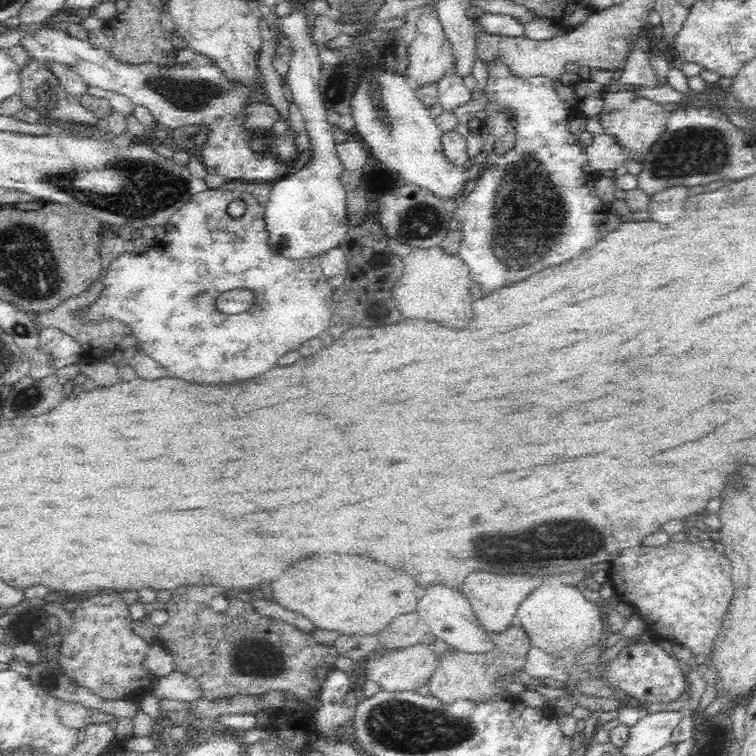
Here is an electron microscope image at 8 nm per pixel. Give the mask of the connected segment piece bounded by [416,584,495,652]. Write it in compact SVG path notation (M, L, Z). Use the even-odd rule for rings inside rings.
M444 584L428 586L422 594L422 598L418 600L417 608L416 612L429 626L429 630L435 635L435 638L447 642L450 647L464 652L488 652L495 648L489 638L490 634L478 622L470 601L458 590L452 590Z

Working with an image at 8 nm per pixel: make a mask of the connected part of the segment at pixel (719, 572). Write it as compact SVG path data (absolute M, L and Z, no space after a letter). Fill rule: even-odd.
M670 542L665 546L647 546L641 543L622 550L614 562L610 562L610 576L617 599L630 604L647 622L650 635L664 636L667 640L690 648L694 655L708 655L718 636L718 631L732 602L734 584L731 579L731 560L715 549L690 544Z

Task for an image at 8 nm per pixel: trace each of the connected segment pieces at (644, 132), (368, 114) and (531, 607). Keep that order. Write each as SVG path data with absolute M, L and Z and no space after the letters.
M635 91L608 92L602 98L604 108L598 118L604 133L614 136L628 156L643 159L665 131L668 113L660 103L648 100Z
M366 71L362 76L352 99L353 132L384 166L396 170L406 185L428 189L450 212L463 205L466 171L447 159L441 145L442 132L430 110L418 100L411 81L388 71Z
M568 582L566 586L538 586L520 602L516 620L528 633L531 644L549 655L562 648L583 652L585 648L598 644L606 627L598 604L588 602L575 584L568 586Z

